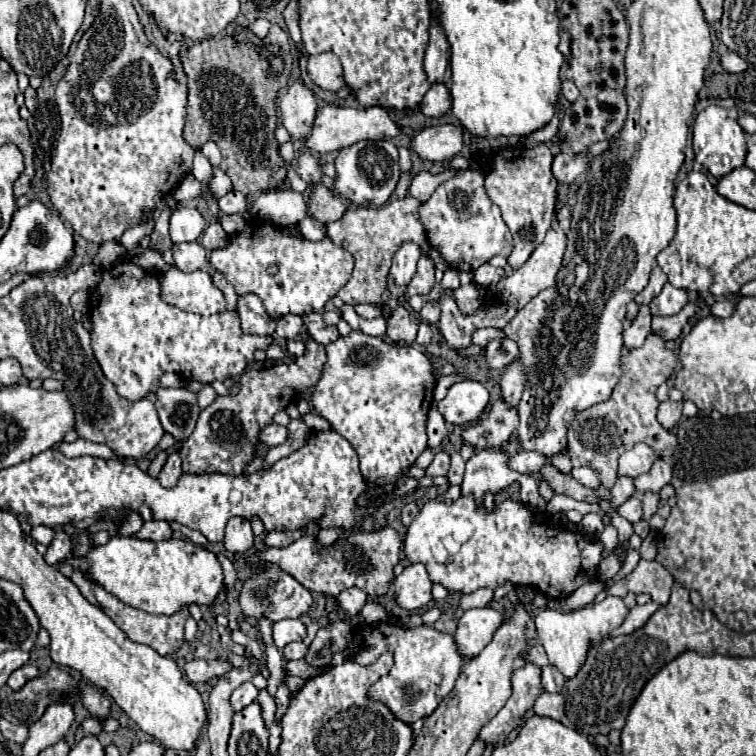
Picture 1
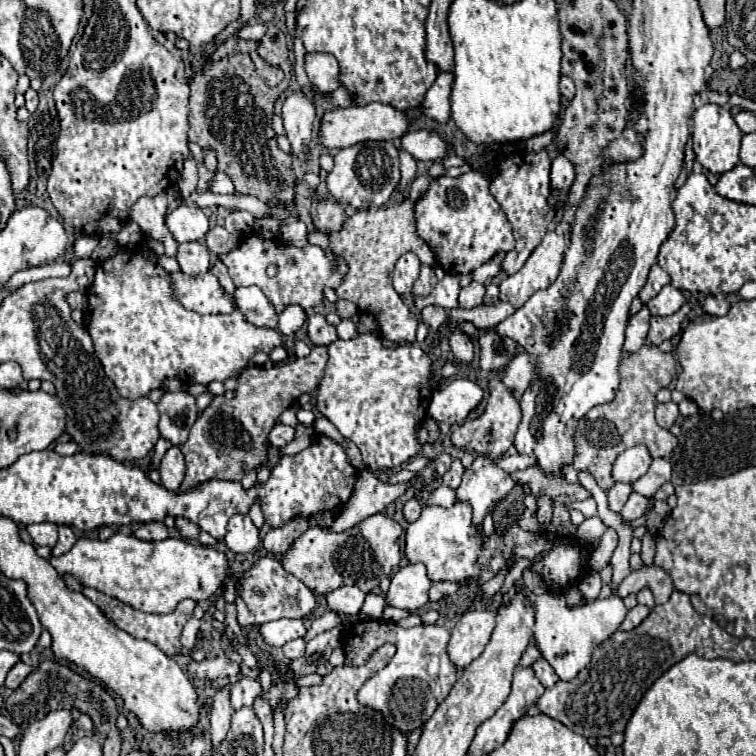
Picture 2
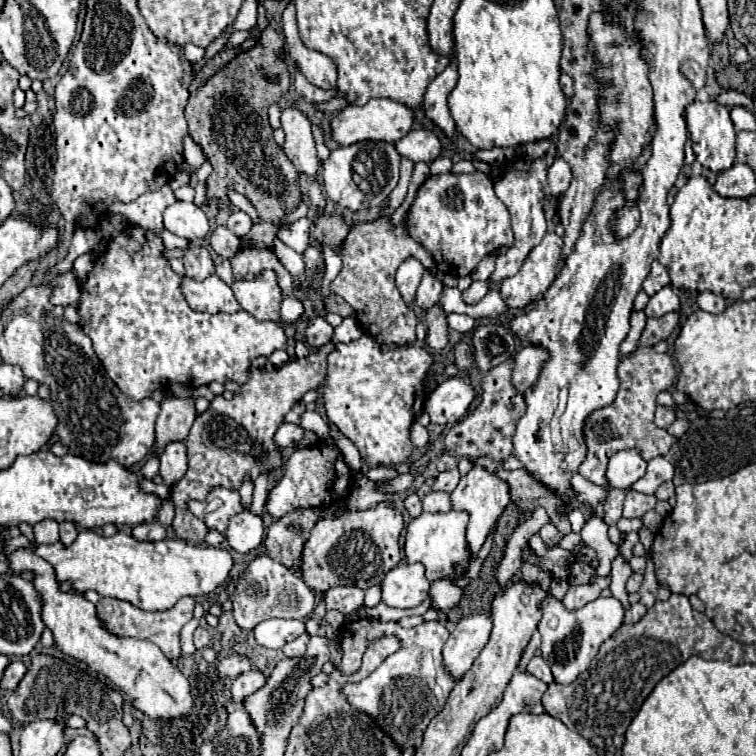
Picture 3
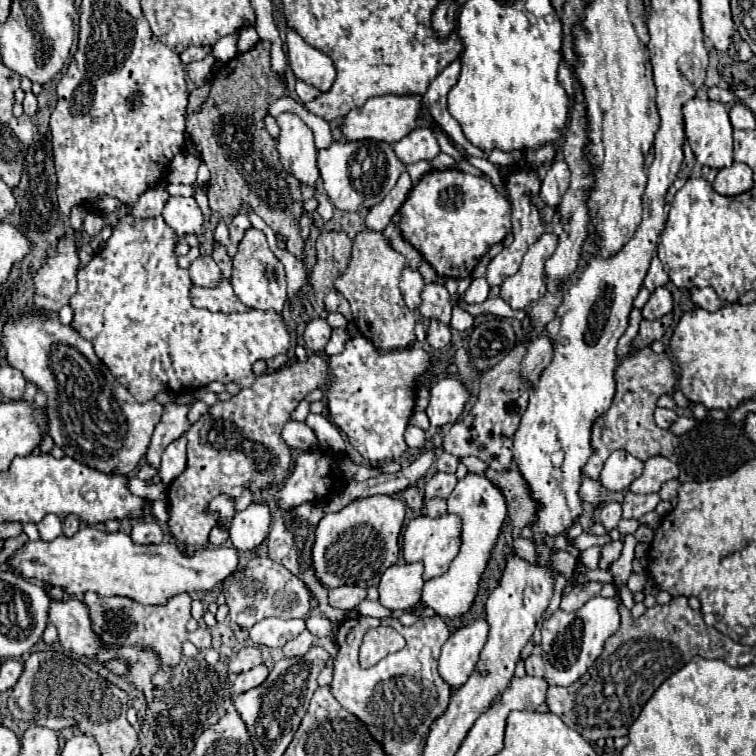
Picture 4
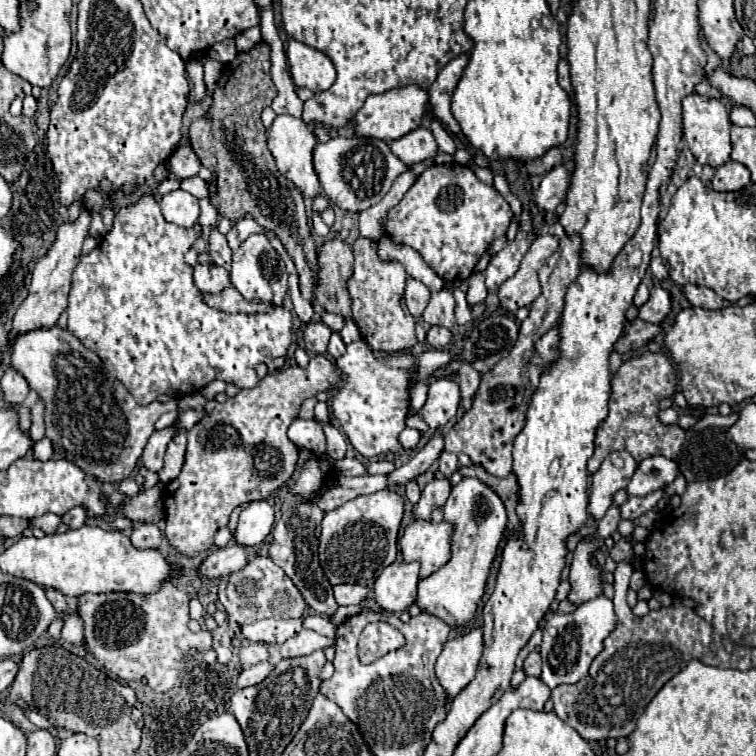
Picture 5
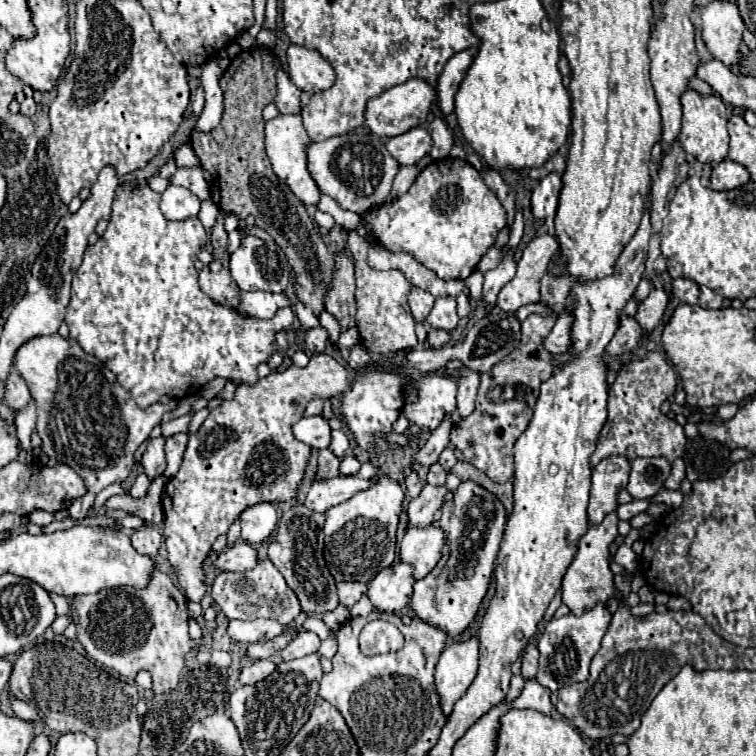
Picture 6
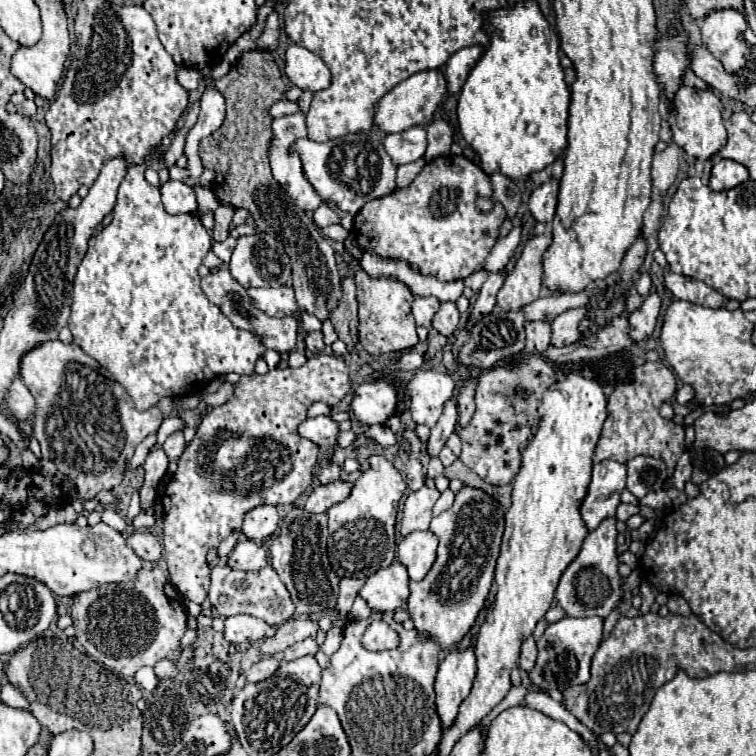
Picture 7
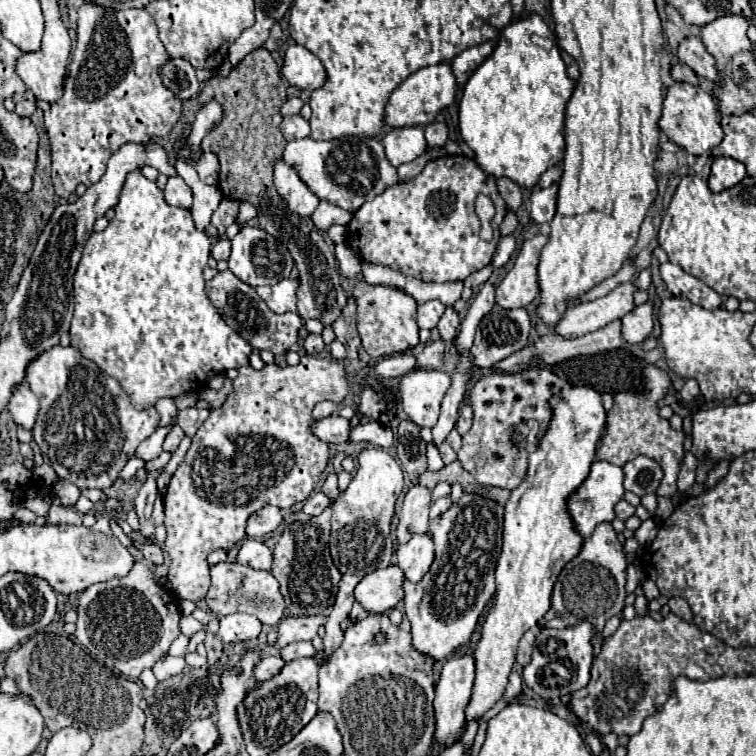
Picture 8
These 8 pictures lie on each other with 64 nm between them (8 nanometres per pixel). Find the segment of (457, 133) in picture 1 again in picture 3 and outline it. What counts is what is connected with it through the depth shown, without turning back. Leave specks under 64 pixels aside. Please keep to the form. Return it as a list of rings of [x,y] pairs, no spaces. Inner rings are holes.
[[[424,128],[410,130],[394,146],[396,146],[396,152],[402,158],[408,158],[412,162],[426,162],[426,164],[430,164],[432,160],[436,160],[442,154],[440,138],[432,130],[424,130]]]

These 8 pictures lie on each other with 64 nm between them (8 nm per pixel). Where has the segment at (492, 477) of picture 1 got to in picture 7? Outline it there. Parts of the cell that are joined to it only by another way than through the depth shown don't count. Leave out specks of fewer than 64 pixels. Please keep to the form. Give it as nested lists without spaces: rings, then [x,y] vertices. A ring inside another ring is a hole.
[[[464,486],[456,494],[454,506],[432,518],[430,532],[434,532],[440,542],[438,558],[424,580],[410,582],[408,614],[418,632],[428,634],[440,650],[448,650],[474,626],[492,588],[504,532],[504,508],[486,492]]]

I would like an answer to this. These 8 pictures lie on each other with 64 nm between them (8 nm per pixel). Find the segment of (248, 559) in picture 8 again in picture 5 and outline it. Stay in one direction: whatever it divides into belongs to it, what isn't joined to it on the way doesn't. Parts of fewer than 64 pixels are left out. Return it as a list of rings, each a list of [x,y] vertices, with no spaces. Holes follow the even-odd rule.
[[[234,542],[224,548],[218,548],[218,552],[212,552],[202,564],[202,574],[206,578],[220,578],[242,570],[246,564],[248,564],[246,546]]]

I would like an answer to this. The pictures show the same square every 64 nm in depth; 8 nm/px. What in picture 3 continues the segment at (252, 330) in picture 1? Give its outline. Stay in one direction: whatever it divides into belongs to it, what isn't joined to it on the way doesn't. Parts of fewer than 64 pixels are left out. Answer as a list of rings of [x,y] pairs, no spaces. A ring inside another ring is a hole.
[[[266,270],[254,280],[234,280],[232,290],[238,304],[258,320],[280,320],[282,292],[278,292],[274,272]]]

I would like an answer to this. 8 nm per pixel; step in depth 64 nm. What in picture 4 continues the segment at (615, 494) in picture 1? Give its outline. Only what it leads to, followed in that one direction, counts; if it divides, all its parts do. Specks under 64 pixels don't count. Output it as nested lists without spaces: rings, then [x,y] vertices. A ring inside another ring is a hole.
[[[608,502],[600,512],[598,512],[598,522],[606,528],[606,532],[614,530],[618,526],[618,520],[622,518],[622,506],[618,502]]]

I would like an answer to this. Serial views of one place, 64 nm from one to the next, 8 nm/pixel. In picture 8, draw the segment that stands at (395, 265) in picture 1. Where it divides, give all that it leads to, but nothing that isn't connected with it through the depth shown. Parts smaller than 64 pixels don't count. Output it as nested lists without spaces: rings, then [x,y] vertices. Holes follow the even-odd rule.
[[[430,300],[430,302],[424,302],[418,306],[418,326],[420,328],[436,328],[438,320],[442,318],[442,312],[446,310],[446,306],[442,306],[442,302],[438,300]]]

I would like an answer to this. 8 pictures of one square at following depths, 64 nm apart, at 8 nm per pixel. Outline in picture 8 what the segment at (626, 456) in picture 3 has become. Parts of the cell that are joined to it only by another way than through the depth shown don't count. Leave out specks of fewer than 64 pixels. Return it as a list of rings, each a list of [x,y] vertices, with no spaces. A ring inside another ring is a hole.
[[[594,460],[592,468],[590,468],[590,476],[574,490],[574,496],[570,496],[570,500],[566,500],[566,508],[570,508],[570,518],[574,520],[574,528],[578,528],[578,534],[584,540],[588,540],[592,536],[594,528],[600,522],[614,520],[614,504],[624,496],[622,480],[624,480],[624,472],[620,466],[614,466],[614,464],[602,462],[602,460]]]

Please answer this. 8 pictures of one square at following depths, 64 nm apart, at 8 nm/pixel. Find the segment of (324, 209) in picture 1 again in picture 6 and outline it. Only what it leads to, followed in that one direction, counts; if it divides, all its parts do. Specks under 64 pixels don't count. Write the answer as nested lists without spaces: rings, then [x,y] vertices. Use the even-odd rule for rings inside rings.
[[[344,252],[336,254],[334,260],[336,260],[336,278],[326,298],[326,312],[330,312],[338,320],[340,330],[346,332],[348,328],[356,326],[356,320],[354,320],[356,316],[354,264]]]

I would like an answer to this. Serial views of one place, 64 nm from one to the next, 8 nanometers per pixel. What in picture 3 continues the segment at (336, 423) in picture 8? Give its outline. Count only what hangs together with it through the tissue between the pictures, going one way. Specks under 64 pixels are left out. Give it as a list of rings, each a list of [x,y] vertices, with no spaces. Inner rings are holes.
[[[282,424],[282,426],[278,428],[274,440],[276,440],[278,446],[282,446],[282,448],[296,448],[296,446],[302,442],[304,434],[306,434],[306,430],[304,430],[302,426],[298,426],[298,424]]]

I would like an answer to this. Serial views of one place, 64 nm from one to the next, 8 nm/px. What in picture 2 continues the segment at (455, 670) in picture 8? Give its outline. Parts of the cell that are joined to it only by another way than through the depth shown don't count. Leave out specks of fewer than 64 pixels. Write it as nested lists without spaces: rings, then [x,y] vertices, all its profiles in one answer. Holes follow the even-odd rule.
[[[470,610],[462,614],[452,630],[446,648],[450,662],[458,670],[468,668],[470,662],[482,654],[494,626],[496,626],[496,614],[490,610]]]

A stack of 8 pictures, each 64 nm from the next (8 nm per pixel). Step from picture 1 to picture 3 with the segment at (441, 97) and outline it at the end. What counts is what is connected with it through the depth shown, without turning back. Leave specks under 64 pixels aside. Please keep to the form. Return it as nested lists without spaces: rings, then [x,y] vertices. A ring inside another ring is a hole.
[[[454,60],[446,66],[444,72],[440,72],[428,86],[426,94],[424,94],[424,110],[426,110],[426,116],[438,124],[444,134],[450,138],[450,140],[458,140],[458,132],[456,132],[456,122],[454,118],[450,116],[450,110],[448,110],[448,94],[452,92],[452,88],[456,86],[458,82],[458,66],[454,64]]]

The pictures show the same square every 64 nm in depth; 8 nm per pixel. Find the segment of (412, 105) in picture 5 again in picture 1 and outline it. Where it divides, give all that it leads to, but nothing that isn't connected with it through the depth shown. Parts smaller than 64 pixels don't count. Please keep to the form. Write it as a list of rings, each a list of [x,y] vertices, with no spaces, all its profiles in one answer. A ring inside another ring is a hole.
[[[324,106],[312,126],[310,136],[306,138],[308,148],[316,152],[332,152],[332,150],[342,150],[346,146],[352,146],[360,140],[390,140],[396,138],[400,132],[400,126],[390,118],[388,110],[382,106],[372,106],[372,108],[342,108],[342,106]]]

